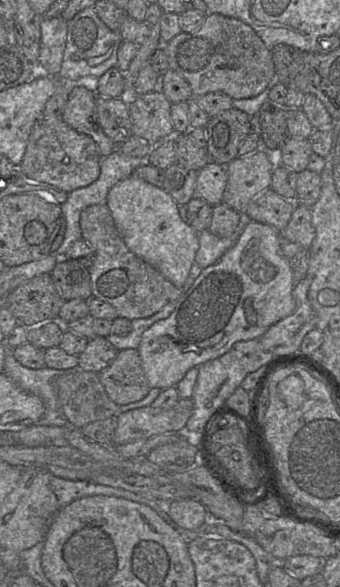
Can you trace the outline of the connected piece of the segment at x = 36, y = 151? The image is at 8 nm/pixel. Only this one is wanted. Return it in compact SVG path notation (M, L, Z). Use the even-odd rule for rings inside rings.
M42 115L29 135L18 172L29 180L43 182L69 193L93 183L100 175L100 162L97 144L90 136L77 132L61 117Z

